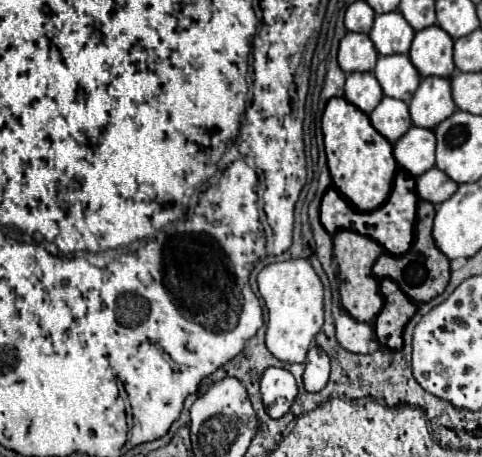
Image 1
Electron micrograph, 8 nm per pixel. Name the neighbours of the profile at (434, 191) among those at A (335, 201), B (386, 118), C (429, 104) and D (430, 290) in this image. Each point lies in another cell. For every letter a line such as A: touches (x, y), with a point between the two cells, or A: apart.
A: touches (416, 189)
B: apart
C: apart
D: touches (429, 201)

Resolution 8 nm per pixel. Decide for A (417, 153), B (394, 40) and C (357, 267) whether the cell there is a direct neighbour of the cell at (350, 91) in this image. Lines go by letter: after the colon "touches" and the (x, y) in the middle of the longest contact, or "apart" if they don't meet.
A: apart
B: apart
C: apart

